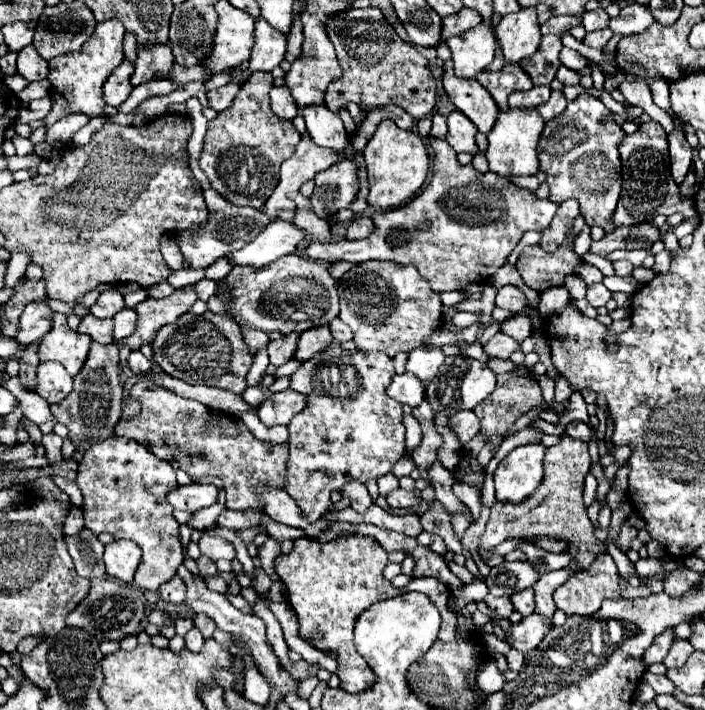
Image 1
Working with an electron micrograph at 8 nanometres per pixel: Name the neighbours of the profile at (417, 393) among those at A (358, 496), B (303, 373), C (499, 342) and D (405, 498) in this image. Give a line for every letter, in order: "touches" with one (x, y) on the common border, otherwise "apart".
A: apart
B: touches (389, 395)
C: apart
D: apart

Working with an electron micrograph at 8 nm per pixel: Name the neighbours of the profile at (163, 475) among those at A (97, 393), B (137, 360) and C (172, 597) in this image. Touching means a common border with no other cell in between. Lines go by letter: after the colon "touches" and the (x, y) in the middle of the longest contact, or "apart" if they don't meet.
A: touches (103, 439)
B: apart
C: touches (166, 581)

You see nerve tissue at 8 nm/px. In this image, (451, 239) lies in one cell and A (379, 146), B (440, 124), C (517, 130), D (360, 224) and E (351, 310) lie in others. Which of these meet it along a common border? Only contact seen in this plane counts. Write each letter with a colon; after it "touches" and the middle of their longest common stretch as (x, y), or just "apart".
A: touches (401, 205)
B: touches (437, 138)
C: touches (497, 174)
D: touches (362, 238)
E: touches (405, 264)

